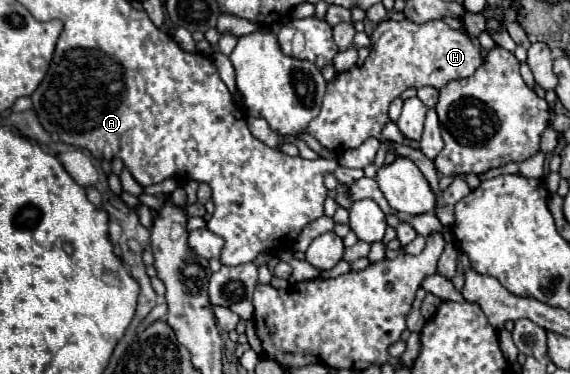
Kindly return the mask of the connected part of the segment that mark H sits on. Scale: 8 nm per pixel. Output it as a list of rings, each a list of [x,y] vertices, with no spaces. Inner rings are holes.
[[[407,18],[401,20],[401,22],[383,20],[383,22],[377,24],[375,32],[371,34],[371,50],[369,50],[367,62],[361,68],[353,66],[349,72],[337,74],[337,78],[327,84],[327,94],[323,98],[323,108],[321,108],[319,116],[309,122],[307,132],[319,144],[323,144],[325,148],[333,150],[335,154],[341,154],[347,148],[357,148],[367,138],[371,138],[371,136],[379,138],[381,136],[383,126],[389,122],[389,116],[387,116],[389,104],[403,90],[407,90],[409,86],[413,86],[413,88],[433,86],[433,88],[441,90],[451,80],[471,76],[481,66],[481,62],[483,62],[481,44],[479,44],[477,38],[471,40],[471,36],[469,36],[469,32],[465,28],[455,30],[455,28],[447,26],[441,20],[431,20],[431,22],[425,22],[425,24],[415,24],[415,22],[407,20]]]

